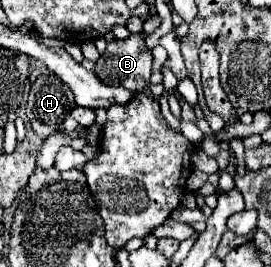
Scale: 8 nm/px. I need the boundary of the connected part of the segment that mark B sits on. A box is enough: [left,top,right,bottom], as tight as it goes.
[96,33,153,97]

